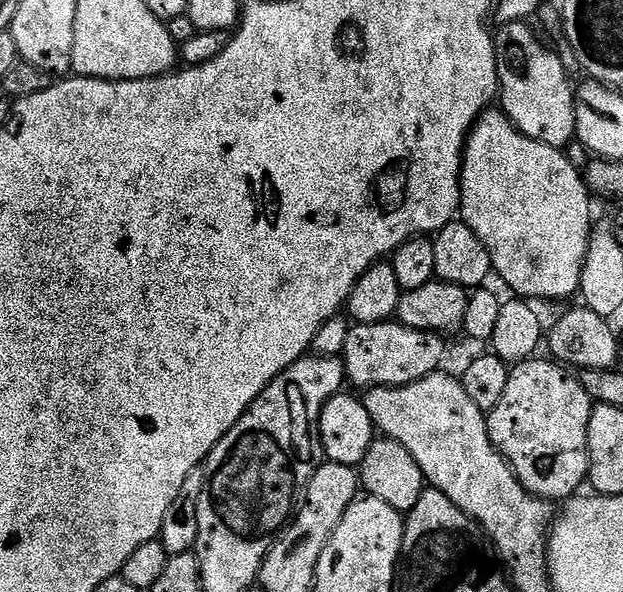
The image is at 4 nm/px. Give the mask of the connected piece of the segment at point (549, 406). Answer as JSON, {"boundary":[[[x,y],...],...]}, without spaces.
{"boundary":[[[532,357],[511,367],[501,402],[487,415],[487,432],[530,495],[567,501],[589,479],[587,434],[593,400],[566,366],[547,357],[539,358]]]}

